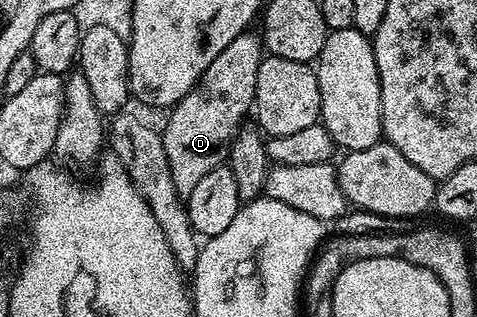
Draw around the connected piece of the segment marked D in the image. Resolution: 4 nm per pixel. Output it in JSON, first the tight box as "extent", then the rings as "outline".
{"extent":[160,30,262,198],"outline":[[[253,30],[239,33],[234,40],[227,42],[223,54],[203,70],[193,88],[168,113],[169,121],[160,135],[171,181],[181,198],[187,198],[191,190],[195,190],[199,178],[226,163],[233,139],[246,123],[245,115],[248,112],[250,115],[253,108],[255,82],[259,78],[262,59],[260,35]]]}

